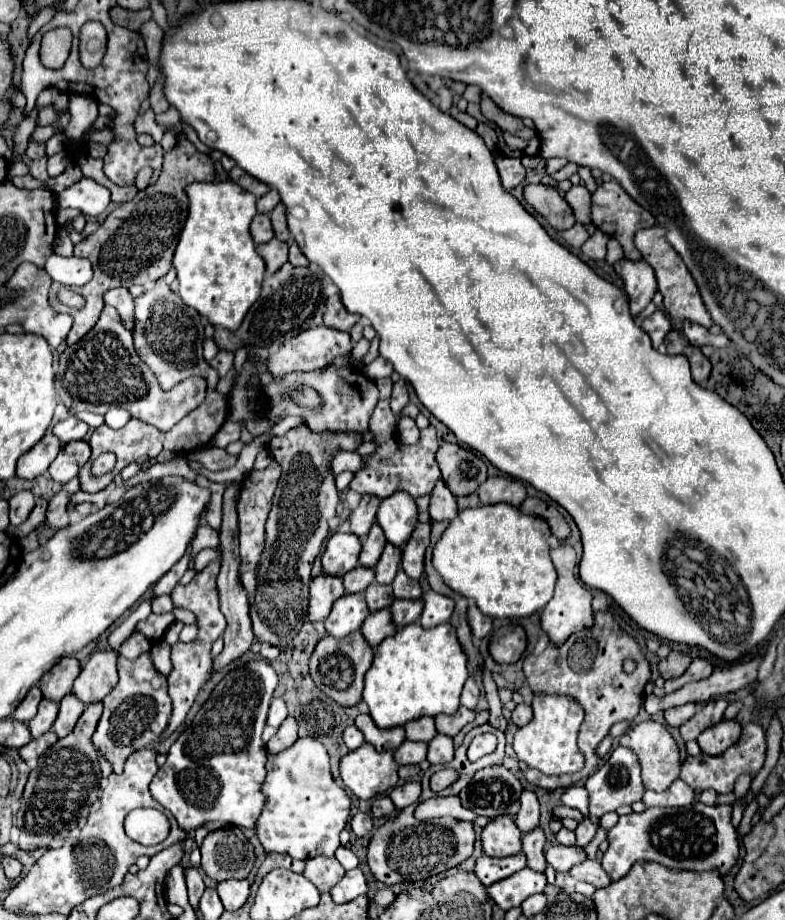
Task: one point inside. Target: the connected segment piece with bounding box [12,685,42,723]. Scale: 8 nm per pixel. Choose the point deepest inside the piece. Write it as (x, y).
(25, 712)

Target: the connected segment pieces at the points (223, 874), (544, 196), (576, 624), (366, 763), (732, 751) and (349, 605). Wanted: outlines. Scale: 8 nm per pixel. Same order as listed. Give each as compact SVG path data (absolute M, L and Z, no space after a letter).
M238 827L208 833L200 851L202 869L214 881L246 879L254 865L254 847Z
M526 185L524 199L542 215L556 231L570 229L576 219L572 207L566 203L564 197L554 187L546 185Z
M558 545L556 549L550 551L550 557L558 571L558 583L556 583L554 597L550 599L550 603L544 607L544 611L540 615L540 623L552 643L562 643L568 639L568 635L594 625L594 615L592 615L592 607L590 607L592 593L576 577L576 551L572 545Z
M364 743L340 761L340 777L358 799L372 799L388 793L398 783L398 763L392 751L376 751Z
M748 723L742 731L742 737L738 739L738 743L734 743L730 749L726 749L726 753L718 755L718 757L710 757L710 755L698 755L698 757L686 757L686 761L682 763L682 773L680 779L684 783L688 783L694 791L704 791L704 789L714 789L718 793L730 793L734 789L734 781L738 775L742 773L752 773L756 775L766 759L766 733L764 727L760 723Z
M346 593L334 603L330 615L326 617L326 631L334 637L346 637L352 631L358 631L368 615L370 611L362 593Z

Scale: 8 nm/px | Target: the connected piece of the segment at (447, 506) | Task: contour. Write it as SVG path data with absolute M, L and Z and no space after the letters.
M438 479L430 501L430 521L452 521L456 515L456 497L450 493L446 483Z

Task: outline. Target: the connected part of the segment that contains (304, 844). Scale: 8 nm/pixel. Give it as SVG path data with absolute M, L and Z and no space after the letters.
M302 737L292 747L282 753L268 753L266 761L266 779L262 783L262 793L266 797L266 805L258 819L258 839L266 853L286 853L294 859L310 859L318 855L334 855L340 847L340 833L350 819L350 797L342 787L336 785L330 771L330 757L326 747L314 737Z

